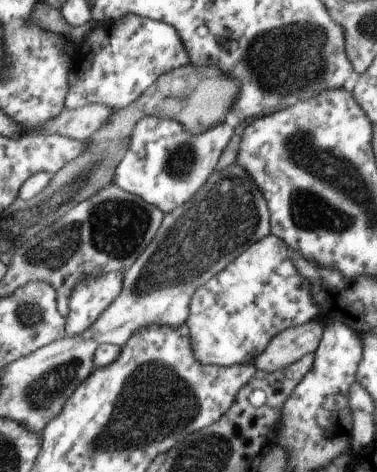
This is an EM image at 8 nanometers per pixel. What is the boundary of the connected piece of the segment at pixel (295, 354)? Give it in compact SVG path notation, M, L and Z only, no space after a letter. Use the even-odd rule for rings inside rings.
M312 319L306 324L283 330L255 358L255 367L273 373L294 364L305 354L314 353L323 337L323 327L322 322Z

